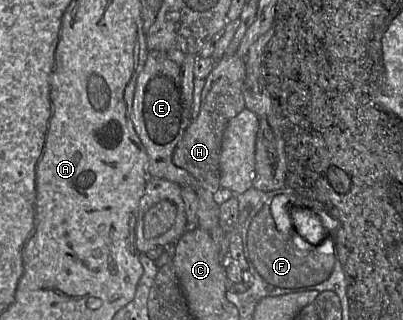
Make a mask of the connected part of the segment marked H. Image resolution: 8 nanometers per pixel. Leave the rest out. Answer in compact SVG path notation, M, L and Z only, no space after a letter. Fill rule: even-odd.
M236 54L225 55L215 61L214 67L205 79L201 94L198 117L193 120L173 153L173 163L187 170L197 180L199 199L198 227L210 231L220 221L220 205L214 200L214 193L221 188L220 153L225 129L229 121L246 108L243 95L246 78L246 58Z

